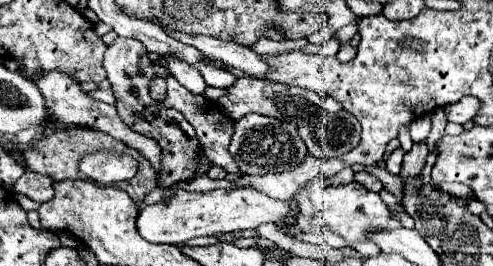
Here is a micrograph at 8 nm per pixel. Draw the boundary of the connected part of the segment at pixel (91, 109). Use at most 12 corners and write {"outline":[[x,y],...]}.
{"outline":[[66,73],[34,81],[58,123],[89,125],[161,170],[157,142],[131,131],[114,105],[92,99]]}

